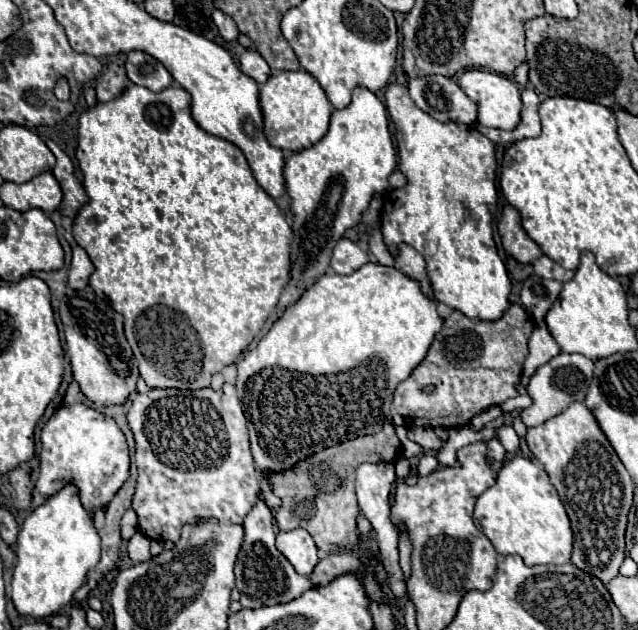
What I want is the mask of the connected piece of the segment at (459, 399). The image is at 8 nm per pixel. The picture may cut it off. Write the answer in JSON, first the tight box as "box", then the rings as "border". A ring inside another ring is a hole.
{"box":[391,304,533,426],"border":[[[511,304],[505,316],[497,322],[469,320],[465,314],[455,310],[449,318],[445,318],[443,328],[437,332],[423,362],[395,388],[391,408],[393,426],[467,426],[475,414],[515,398],[519,394],[517,384],[521,378],[523,360],[529,352],[527,340],[531,332],[533,320],[519,304]],[[463,380],[465,384],[461,384]],[[427,384],[435,386],[433,394],[423,394]]]}

